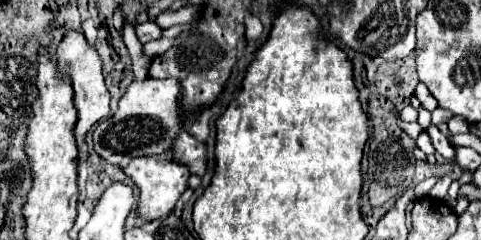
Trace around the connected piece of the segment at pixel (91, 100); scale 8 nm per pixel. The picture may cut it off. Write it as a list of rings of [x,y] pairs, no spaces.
[[[68,31],[62,39],[62,43],[58,45],[58,53],[56,53],[56,65],[58,65],[58,73],[62,75],[62,79],[70,79],[72,83],[72,91],[74,91],[74,107],[78,113],[78,121],[74,125],[74,139],[78,149],[84,147],[84,139],[86,133],[92,129],[92,125],[96,125],[98,119],[104,119],[110,109],[110,93],[104,85],[104,75],[102,75],[102,65],[100,65],[100,57],[94,51],[94,47],[88,45],[88,41],[84,39],[82,33],[78,31]]]

